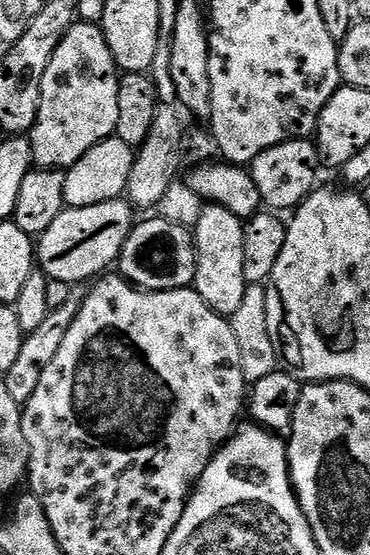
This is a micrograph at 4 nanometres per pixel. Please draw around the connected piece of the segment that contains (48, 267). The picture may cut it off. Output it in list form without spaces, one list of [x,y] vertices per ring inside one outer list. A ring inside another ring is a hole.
[[[124,199],[94,203],[90,207],[65,207],[58,215],[58,219],[54,219],[54,223],[50,223],[50,227],[46,227],[46,231],[38,238],[36,259],[39,269],[48,276],[49,281],[61,281],[73,287],[84,283],[80,281],[91,282],[107,274],[111,270],[108,268],[111,265],[113,268],[119,262],[122,247],[128,236],[132,234],[134,228],[132,213],[134,214],[133,206]]]

